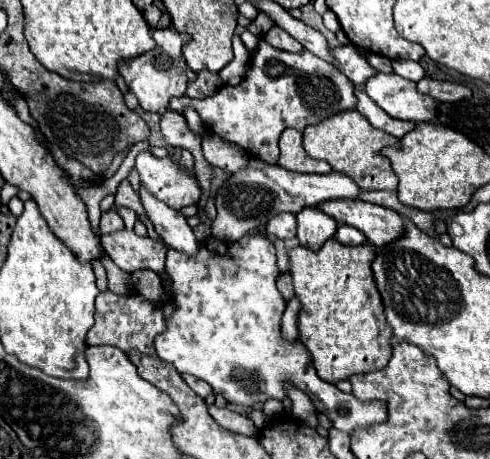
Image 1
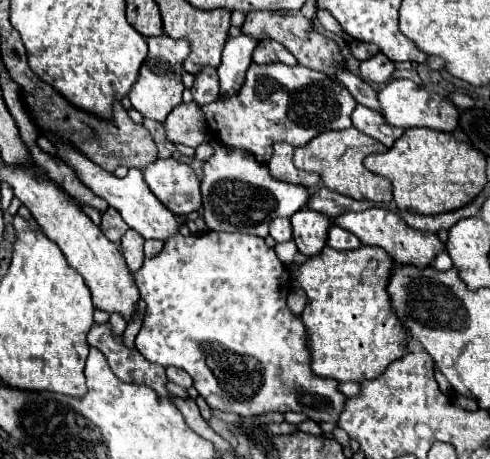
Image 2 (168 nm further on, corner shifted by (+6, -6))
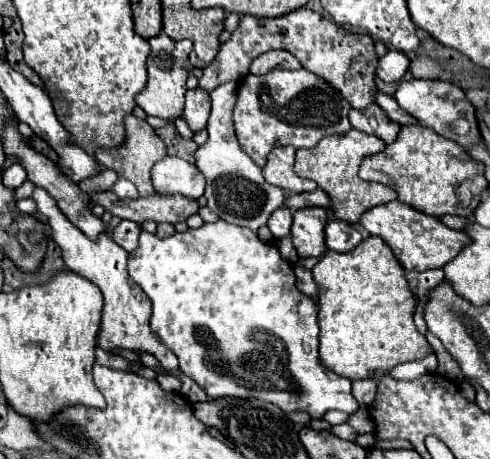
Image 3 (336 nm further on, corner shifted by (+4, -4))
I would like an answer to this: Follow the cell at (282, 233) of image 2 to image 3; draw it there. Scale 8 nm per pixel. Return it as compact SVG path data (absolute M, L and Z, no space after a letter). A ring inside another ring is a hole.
M281 206L281 208L277 208L277 210L269 216L267 226L269 226L269 230L271 230L273 236L285 238L285 236L289 236L289 232L291 232L291 222L293 222L291 210L285 208L285 206Z

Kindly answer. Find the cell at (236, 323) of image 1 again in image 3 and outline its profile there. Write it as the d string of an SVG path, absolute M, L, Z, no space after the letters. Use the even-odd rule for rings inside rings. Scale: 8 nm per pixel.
M217 220L213 224L203 224L197 230L187 230L183 234L173 234L171 238L159 238L155 234L149 234L147 230L141 228L139 234L139 246L129 254L127 260L127 272L131 276L131 280L135 284L141 286L141 290L151 298L153 302L153 316L151 316L151 328L153 332L163 338L163 344L167 344L179 358L181 364L181 372L185 372L189 378L193 378L205 392L209 398L219 398L219 396L235 396L235 398L259 398L271 404L277 404L285 414L291 412L307 412L311 414L311 418L323 418L325 412L329 410L343 410L347 414L355 414L357 412L357 400L351 394L351 380L343 378L335 372L331 372L329 368L325 368L319 360L319 326L317 326L317 302L309 296L305 296L303 292L299 292L295 288L295 272L293 266L281 258L277 248L271 248L267 244L263 244L257 234L253 234L249 228L241 228L235 224L229 224L225 220Z

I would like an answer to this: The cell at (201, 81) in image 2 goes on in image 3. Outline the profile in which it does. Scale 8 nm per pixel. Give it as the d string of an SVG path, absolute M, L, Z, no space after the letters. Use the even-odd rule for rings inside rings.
M299 8L281 18L241 16L237 30L225 44L221 44L215 60L207 68L203 68L199 86L211 92L225 82L237 82L249 74L249 66L259 54L267 50L285 50L293 54L305 70L325 78L335 90L341 92L343 98L349 100L353 108L363 110L375 104L375 94L379 92L375 84L375 68L379 56L375 54L375 48L371 52L371 46L371 36L349 32L337 26L333 20L325 18L323 14L307 8Z

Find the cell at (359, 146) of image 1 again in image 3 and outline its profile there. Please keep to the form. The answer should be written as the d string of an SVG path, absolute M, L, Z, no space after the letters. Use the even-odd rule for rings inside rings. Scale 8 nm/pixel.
M349 130L345 134L335 134L323 138L313 150L297 150L295 158L295 174L301 178L315 180L317 186L327 192L331 200L331 216L335 220L343 220L349 224L357 224L361 214L379 204L387 204L397 198L397 194L383 184L371 184L359 178L359 164L365 156L377 154L385 148L383 140L373 134L365 134L361 130Z

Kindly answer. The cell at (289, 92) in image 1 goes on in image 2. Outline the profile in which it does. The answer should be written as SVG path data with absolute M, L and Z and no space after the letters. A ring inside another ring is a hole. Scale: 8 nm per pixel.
M253 62L247 70L243 88L233 98L219 96L211 104L201 106L201 112L215 140L225 146L245 150L261 164L267 164L275 142L303 146L313 136L323 132L323 122L325 130L349 128L355 104L357 102L345 90L345 86L341 86L337 80L331 80L323 72L305 68L301 64L287 66L281 62Z

